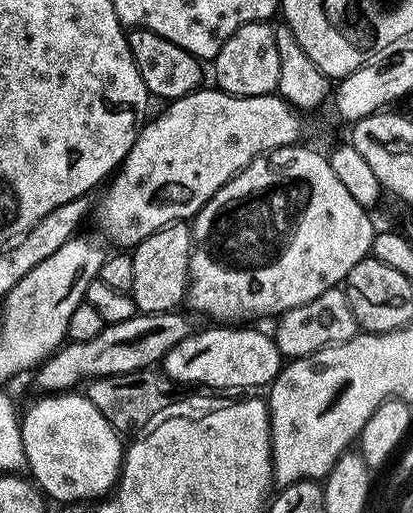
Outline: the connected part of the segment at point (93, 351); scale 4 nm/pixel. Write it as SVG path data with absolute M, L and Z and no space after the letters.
M179 311L171 313L155 313L152 315L138 315L127 319L127 323L119 323L118 325L106 325L104 331L95 339L90 341L75 341L66 344L64 347L52 354L36 370L37 385L45 395L60 395L76 390L76 385L84 386L86 383L94 382L98 378L127 376L129 374L137 374L148 370L151 365L164 362L165 356L175 347L179 347L179 343L183 343L191 335L189 329L189 321L183 317Z

